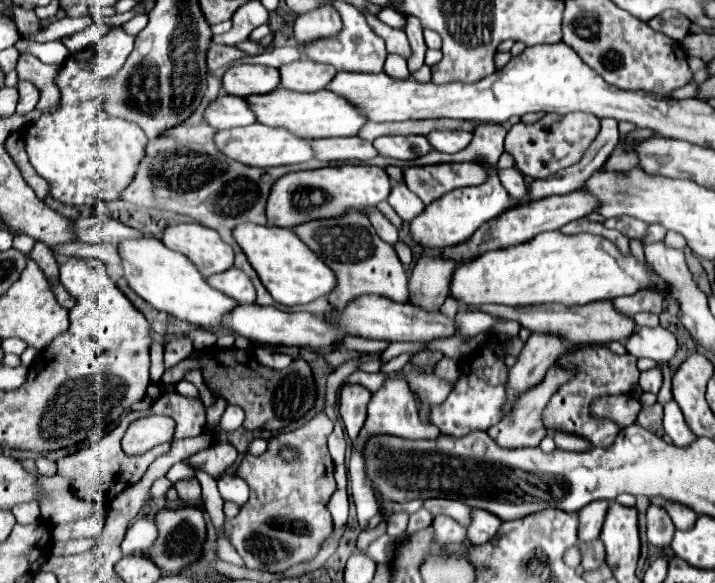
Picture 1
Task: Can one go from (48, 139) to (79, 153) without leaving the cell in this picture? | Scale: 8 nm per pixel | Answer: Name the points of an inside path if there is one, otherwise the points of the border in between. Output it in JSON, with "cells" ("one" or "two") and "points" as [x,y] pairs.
{"cells":"one","points":[[52,143]]}

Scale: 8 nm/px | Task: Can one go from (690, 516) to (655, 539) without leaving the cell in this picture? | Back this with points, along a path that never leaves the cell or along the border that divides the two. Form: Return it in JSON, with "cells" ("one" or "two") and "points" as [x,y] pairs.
{"cells":"two","points":[[651,504],[659,505],[662,509],[665,509],[665,512],[672,518],[676,530]]}

